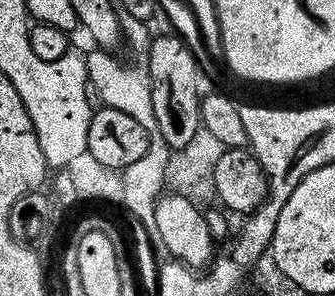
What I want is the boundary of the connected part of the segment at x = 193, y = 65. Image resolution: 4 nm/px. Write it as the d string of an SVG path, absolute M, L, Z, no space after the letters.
M169 35L154 36L150 40L147 55L151 85L153 113L159 133L172 152L183 150L201 128L199 119L199 81L201 82L196 56L183 44L182 38Z

